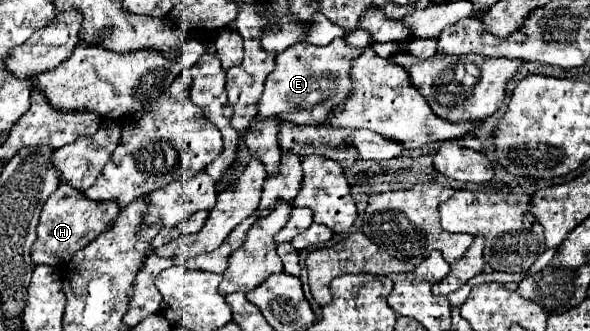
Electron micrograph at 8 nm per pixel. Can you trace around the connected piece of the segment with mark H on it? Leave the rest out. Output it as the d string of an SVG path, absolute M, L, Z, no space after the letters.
M60 183L58 189L48 197L42 207L40 225L38 225L38 239L32 245L32 261L34 265L46 263L52 267L66 265L74 253L94 241L100 233L108 231L112 223L118 219L120 207L116 203L92 203L82 191L74 191L70 183Z

